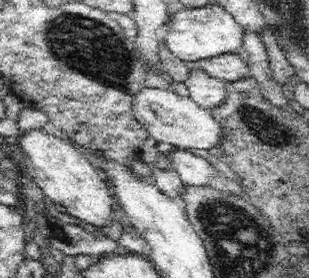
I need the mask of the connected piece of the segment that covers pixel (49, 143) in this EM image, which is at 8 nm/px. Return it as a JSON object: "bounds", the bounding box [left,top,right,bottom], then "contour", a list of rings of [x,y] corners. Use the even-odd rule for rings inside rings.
{"bounds":[19,128,114,229],"contour":[[[41,128],[23,131],[19,136],[19,144],[23,149],[22,164],[31,179],[43,190],[47,200],[65,206],[67,214],[83,224],[102,229],[114,223],[111,189],[102,173],[80,152],[78,145],[64,136],[49,135]]]}

